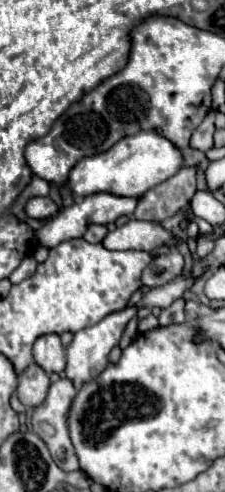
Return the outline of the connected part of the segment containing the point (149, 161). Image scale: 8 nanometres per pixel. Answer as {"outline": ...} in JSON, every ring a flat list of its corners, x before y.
{"outline":[[139,131,121,139,109,151,81,159,67,177,67,189,75,197,87,197,89,193,117,193,117,197,143,197,149,189,167,181,181,169,181,151,157,135,155,131]]}

